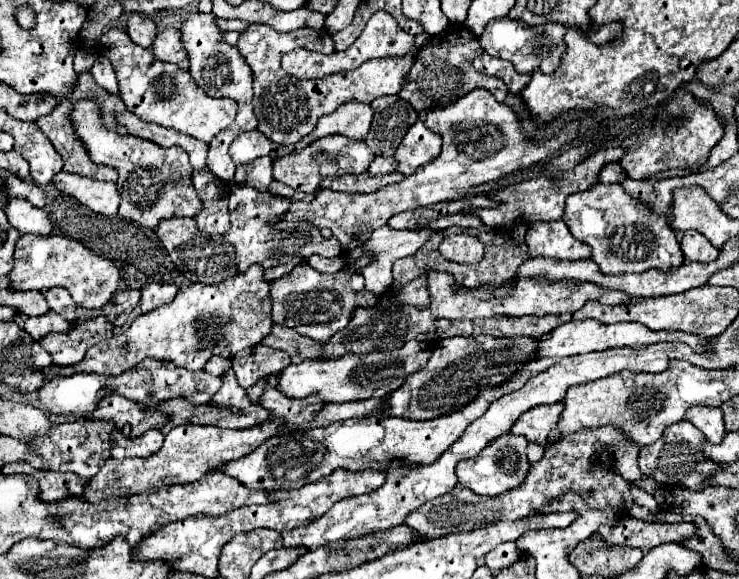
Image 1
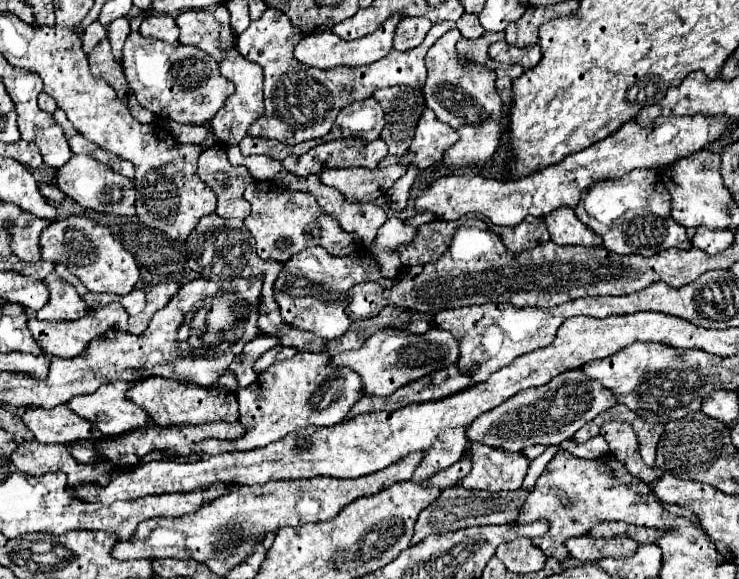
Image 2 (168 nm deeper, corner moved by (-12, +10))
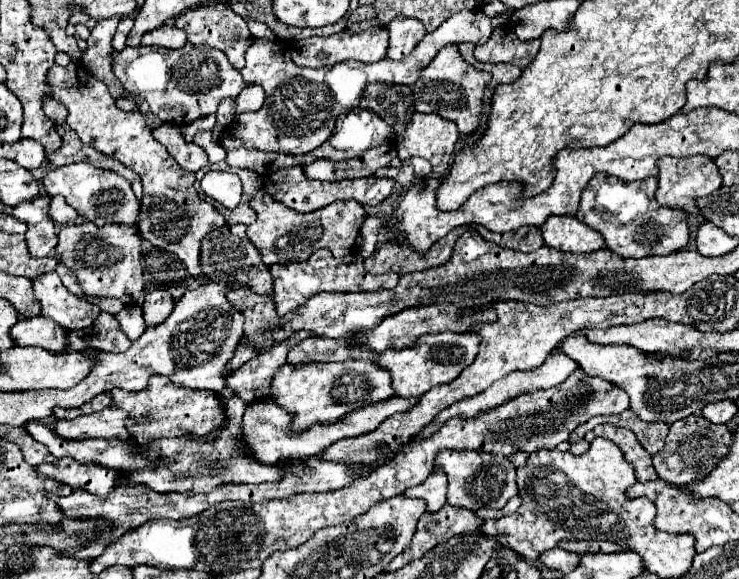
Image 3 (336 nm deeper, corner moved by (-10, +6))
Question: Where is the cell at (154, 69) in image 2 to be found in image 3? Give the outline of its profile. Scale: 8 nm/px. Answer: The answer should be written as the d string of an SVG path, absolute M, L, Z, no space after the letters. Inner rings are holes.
M186 44L180 50L128 46L114 54L112 70L132 96L146 100L152 114L170 124L188 124L214 114L222 98L236 98L246 86L240 72L228 62L222 50L194 44Z

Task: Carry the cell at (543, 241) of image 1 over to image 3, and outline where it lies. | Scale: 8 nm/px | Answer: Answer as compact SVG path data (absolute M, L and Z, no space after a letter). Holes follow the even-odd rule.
M550 216L542 226L546 246L562 252L594 252L604 248L604 238L576 216Z

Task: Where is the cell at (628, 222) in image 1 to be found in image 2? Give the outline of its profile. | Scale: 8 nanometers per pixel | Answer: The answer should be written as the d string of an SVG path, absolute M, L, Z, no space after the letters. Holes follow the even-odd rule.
M632 170L620 180L594 182L576 206L576 216L596 234L602 236L604 248L616 254L654 256L668 248L690 250L686 228L670 216L670 194L656 170Z

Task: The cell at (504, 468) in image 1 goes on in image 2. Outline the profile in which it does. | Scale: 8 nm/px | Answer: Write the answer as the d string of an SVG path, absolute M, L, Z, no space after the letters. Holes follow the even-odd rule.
M470 444L472 470L460 482L464 488L516 490L522 486L530 460L522 452L506 452L500 448Z

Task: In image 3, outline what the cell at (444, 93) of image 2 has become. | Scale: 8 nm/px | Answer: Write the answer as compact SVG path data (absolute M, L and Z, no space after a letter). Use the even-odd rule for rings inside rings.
M444 46L434 62L426 66L414 84L414 106L418 112L436 112L438 116L452 120L458 124L460 134L470 134L476 130L482 114L482 98L486 84L490 82L488 72L480 72L472 68L458 52L458 46Z

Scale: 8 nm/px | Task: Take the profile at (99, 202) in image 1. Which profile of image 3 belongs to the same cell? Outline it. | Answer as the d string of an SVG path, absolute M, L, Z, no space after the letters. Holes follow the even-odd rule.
M86 162L66 164L60 168L54 168L44 178L44 188L50 196L64 196L70 206L78 210L82 218L88 222L94 222L96 226L106 224L136 224L140 202L136 200L132 186L126 178L118 176L116 172L108 172L102 168L96 168Z

